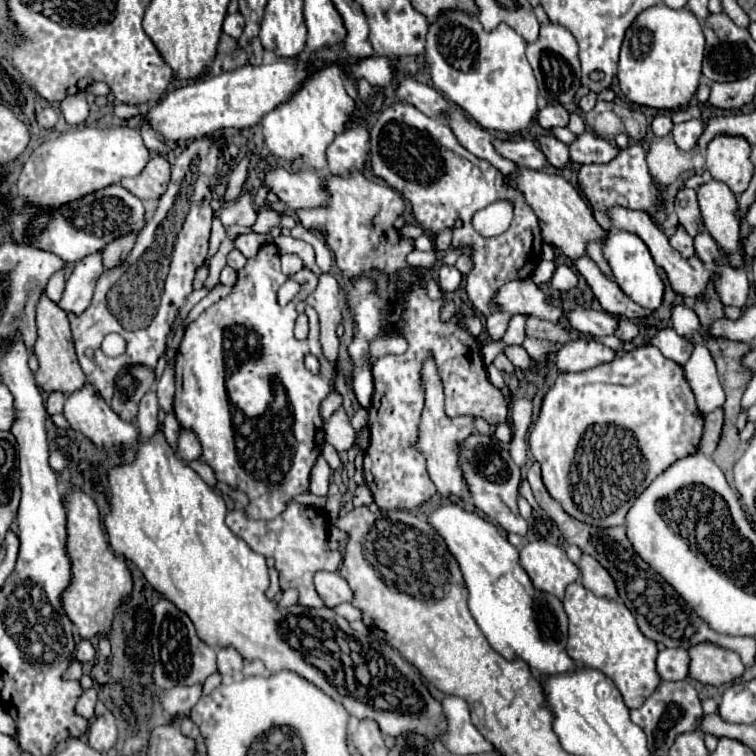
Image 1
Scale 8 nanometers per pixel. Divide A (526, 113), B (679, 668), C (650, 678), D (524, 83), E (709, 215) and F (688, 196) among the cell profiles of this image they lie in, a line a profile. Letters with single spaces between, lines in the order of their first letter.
A D
B
C
E
F

